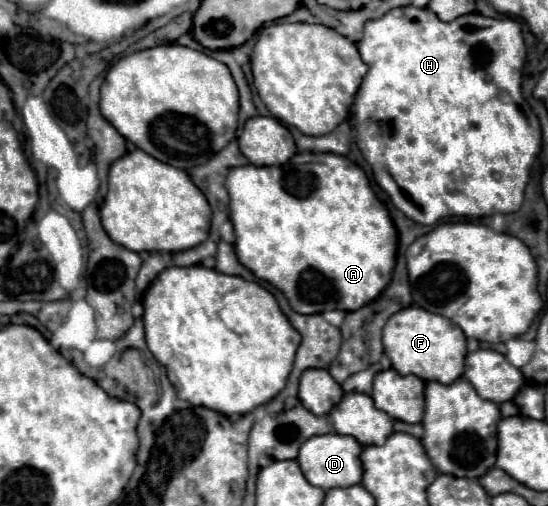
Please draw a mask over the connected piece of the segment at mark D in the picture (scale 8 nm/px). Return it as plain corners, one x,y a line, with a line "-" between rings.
323,434
309,438
301,448
297,462
305,474
305,478
323,490
329,488
349,488
361,482
361,460
357,456
361,454
361,444
353,440
353,436
341,436
341,434

